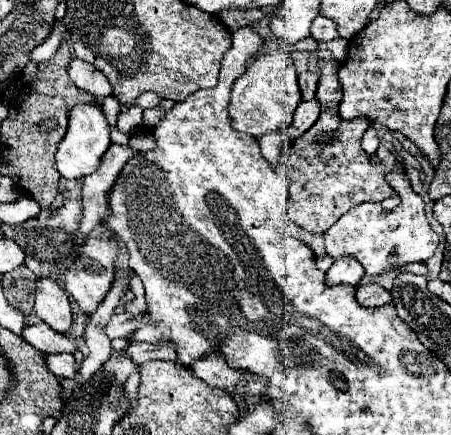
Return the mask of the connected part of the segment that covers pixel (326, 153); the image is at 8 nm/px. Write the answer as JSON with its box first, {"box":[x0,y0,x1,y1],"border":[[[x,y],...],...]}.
{"box":[276,66,397,234],"border":[[[324,66],[320,72],[320,82],[316,90],[316,100],[322,106],[322,114],[316,124],[304,132],[294,144],[284,148],[282,164],[276,172],[290,176],[290,200],[288,218],[308,232],[324,234],[344,212],[364,202],[382,202],[390,198],[390,186],[384,178],[396,165],[397,156],[386,147],[379,146],[376,155],[380,163],[372,164],[371,155],[362,150],[360,140],[370,128],[370,120],[342,120],[338,114],[338,104],[342,98],[342,88],[338,74],[332,66]]]}

